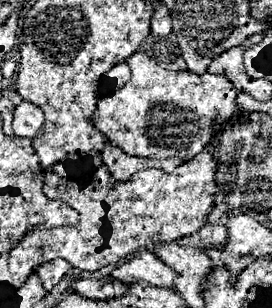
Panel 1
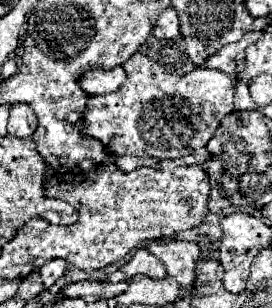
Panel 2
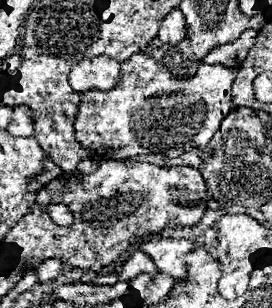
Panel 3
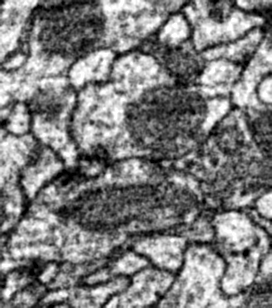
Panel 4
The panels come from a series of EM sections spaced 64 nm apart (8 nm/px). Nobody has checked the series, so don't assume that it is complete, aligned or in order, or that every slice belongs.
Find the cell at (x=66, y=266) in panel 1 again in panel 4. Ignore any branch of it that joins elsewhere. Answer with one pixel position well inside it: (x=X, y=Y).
(x=50, y=272)

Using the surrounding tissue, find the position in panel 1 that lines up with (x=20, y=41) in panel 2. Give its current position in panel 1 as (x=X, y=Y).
(x=17, y=42)

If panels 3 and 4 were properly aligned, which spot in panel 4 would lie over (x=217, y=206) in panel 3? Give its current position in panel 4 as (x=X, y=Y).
(x=215, y=206)

